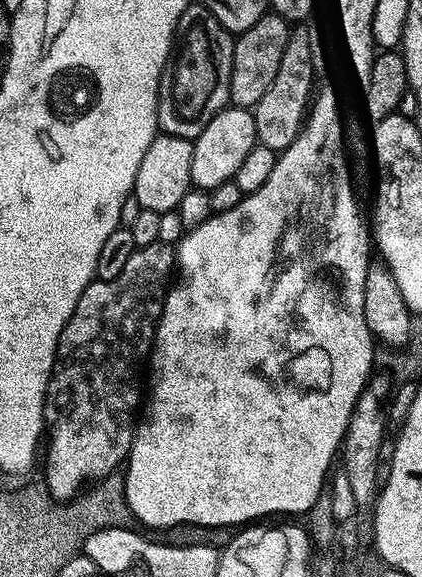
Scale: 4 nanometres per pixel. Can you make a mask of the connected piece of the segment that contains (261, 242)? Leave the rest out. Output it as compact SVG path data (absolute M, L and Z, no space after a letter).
M329 82L322 86L320 83L297 139L277 154L277 163L275 168L271 168L267 180L263 180L255 192L244 195L235 208L227 208L227 212L218 214L210 213L196 227L186 229L177 242L175 281L168 287L165 302L161 305L161 319L155 323L155 337L147 359L148 373L149 370L153 373L149 390L147 386L149 411L145 414L145 422L136 423L128 463L123 470L127 504L134 519L142 522L142 527L203 524L237 528L254 520L265 520L261 518L268 514L304 515L326 489L334 465L333 457L336 454L338 457L342 449L353 410L359 396L367 389L368 382L365 381L375 367L375 339L363 316L363 284L371 261L371 226L366 215L365 218L361 215L356 182L365 154L367 156L367 142L352 134L352 130L353 122L341 107L340 92Z

